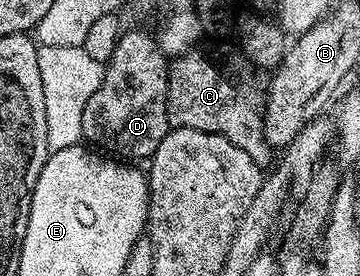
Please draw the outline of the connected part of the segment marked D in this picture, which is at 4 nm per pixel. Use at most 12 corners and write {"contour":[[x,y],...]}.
{"contour":[[128,28],[81,115],[83,141],[151,158],[169,58]]}

